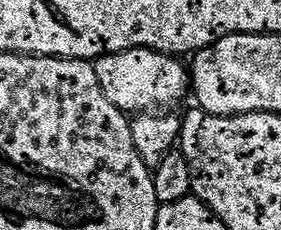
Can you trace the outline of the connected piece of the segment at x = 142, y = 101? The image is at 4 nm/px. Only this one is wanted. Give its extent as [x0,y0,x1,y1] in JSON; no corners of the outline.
[98,53,190,117]

